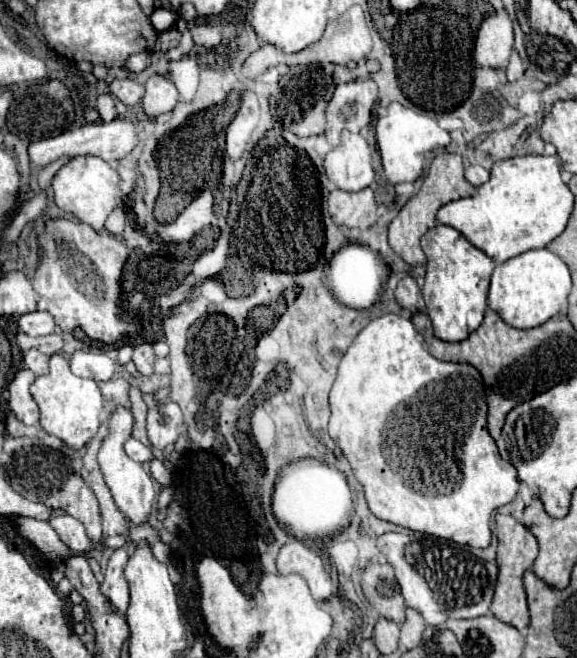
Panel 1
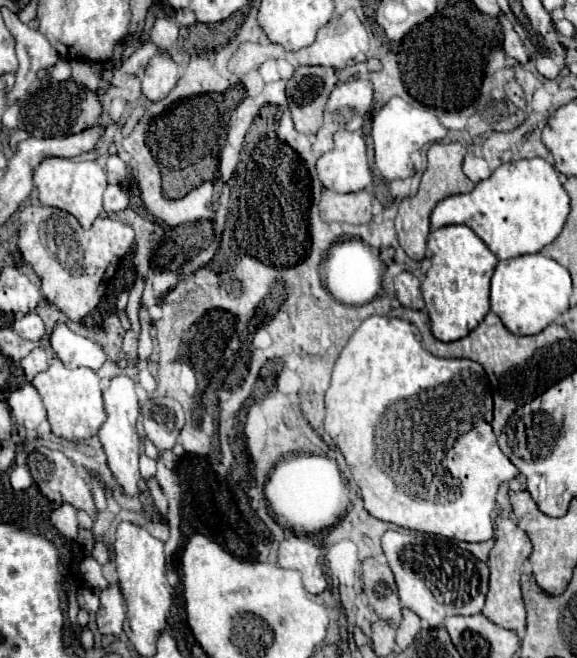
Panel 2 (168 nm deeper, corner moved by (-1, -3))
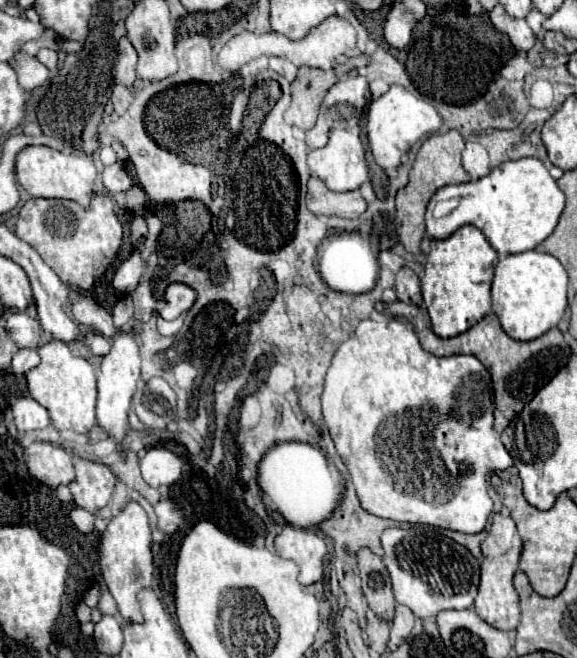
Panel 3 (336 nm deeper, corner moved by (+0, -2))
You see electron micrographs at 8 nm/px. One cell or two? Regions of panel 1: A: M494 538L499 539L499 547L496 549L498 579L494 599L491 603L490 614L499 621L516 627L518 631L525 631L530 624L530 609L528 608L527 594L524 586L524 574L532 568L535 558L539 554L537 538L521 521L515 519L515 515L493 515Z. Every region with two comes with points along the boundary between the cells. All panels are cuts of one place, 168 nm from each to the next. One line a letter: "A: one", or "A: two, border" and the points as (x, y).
A: one

